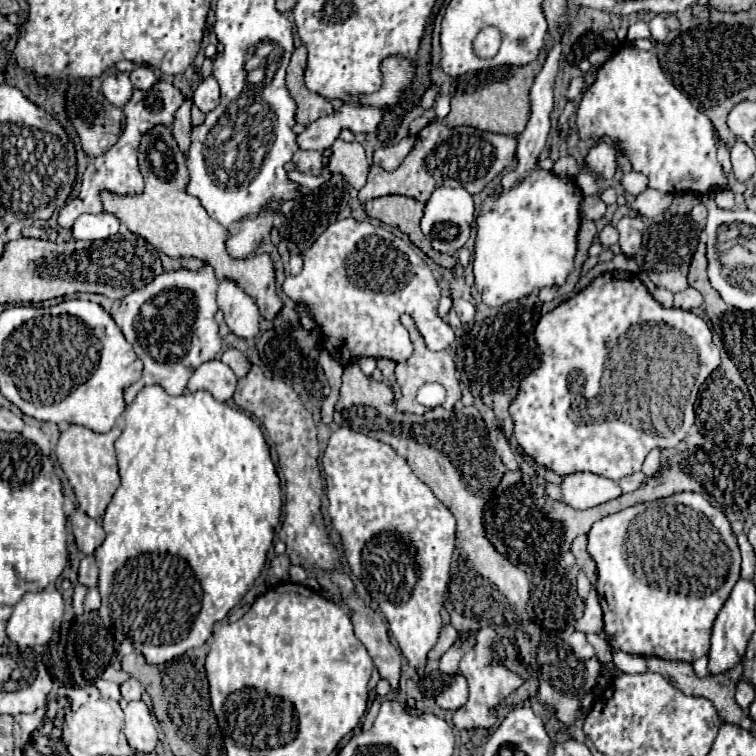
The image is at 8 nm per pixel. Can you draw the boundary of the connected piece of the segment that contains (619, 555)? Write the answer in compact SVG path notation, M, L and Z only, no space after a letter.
M680 492L668 498L660 498L654 502L642 502L642 504L634 504L628 506L620 512L608 514L600 520L596 520L588 532L588 554L592 556L592 560L596 562L596 570L598 570L598 600L604 612L604 632L608 634L608 646L612 652L626 652L626 654L636 654L636 656L656 656L656 658L664 658L664 660L682 660L682 662L694 662L700 656L706 656L710 652L710 632L712 632L712 624L718 616L718 612L722 610L724 602L728 600L734 584L740 580L740 548L736 542L736 536L730 528L728 518L724 516L724 512L716 506L712 506L702 494L696 492Z

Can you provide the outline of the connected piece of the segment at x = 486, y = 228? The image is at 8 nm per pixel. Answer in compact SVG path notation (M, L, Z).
M534 168L530 176L520 180L520 184L508 192L502 192L498 198L488 196L482 204L474 248L474 276L476 288L484 300L484 304L498 308L506 302L520 300L534 290L546 286L562 286L568 274L574 270L576 256L576 234L580 228L580 202L582 194L570 178L554 176L548 170Z

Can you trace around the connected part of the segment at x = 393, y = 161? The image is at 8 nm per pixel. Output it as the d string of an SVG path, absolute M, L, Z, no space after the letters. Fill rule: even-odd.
M406 136L394 146L378 148L374 150L374 164L380 164L384 170L396 170L404 160L404 156L412 150L412 146L414 146L414 136Z

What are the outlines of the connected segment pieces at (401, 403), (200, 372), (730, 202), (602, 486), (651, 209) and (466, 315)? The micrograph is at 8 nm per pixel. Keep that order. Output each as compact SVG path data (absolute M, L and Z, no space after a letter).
M402 316L402 324L408 328L408 332L412 334L412 344L414 344L414 354L406 360L406 362L400 362L396 364L396 380L400 384L400 390L402 390L402 396L400 400L394 402L394 406L400 410L400 412L412 412L412 414L424 414L428 408L424 408L422 404L416 402L416 390L426 384L426 382L440 382L444 388L446 388L446 400L442 404L442 407L451 411L454 404L460 400L460 386L458 386L458 378L456 378L456 368L454 368L454 360L448 352L432 352L426 348L424 344L424 338L422 334L418 332L414 320L410 316Z
M216 358L216 360L204 362L200 368L194 370L194 374L188 380L188 392L206 390L214 396L214 400L226 402L232 398L236 390L236 382L238 378L232 372L232 368Z
M722 188L716 192L716 206L718 208L732 208L734 206L734 194L728 188Z
M574 472L564 476L560 482L560 492L562 502L576 510L598 506L622 494L620 486L614 480L608 480L592 472Z
M646 188L640 196L636 196L636 200L632 202L632 208L638 210L642 216L654 218L654 216L666 212L670 204L672 204L672 194L664 194L654 188Z
M456 298L456 300L454 300L454 310L456 310L456 314L460 316L460 320L462 320L464 324L470 324L470 322L474 320L476 308L474 308L472 302L462 300L462 298Z

